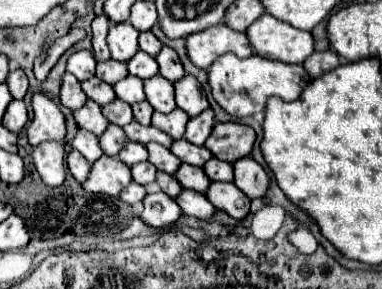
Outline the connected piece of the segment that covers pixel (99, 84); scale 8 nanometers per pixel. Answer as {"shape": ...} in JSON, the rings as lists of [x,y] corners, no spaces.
{"shape":[[[90,78],[90,80],[84,80],[82,82],[82,90],[86,92],[88,98],[92,98],[94,102],[98,102],[100,106],[112,102],[116,98],[116,92],[110,84],[106,84],[104,80],[100,78]]]}

